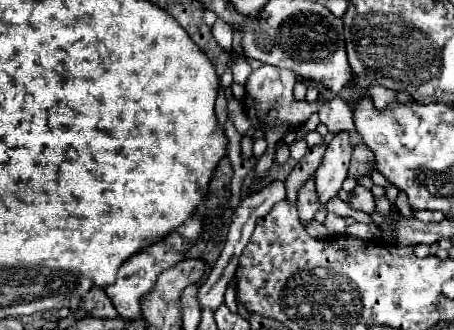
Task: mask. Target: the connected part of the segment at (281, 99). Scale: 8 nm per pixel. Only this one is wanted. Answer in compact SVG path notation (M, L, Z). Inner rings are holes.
M261 65L259 69L255 69L249 75L247 85L245 85L243 109L255 129L263 129L273 123L285 123L285 125L289 125L289 129L297 129L311 117L311 113L317 113L319 101L315 101L315 103L295 101L295 97L293 97L295 79L297 79L295 73L291 73L289 69L279 69L273 65Z

